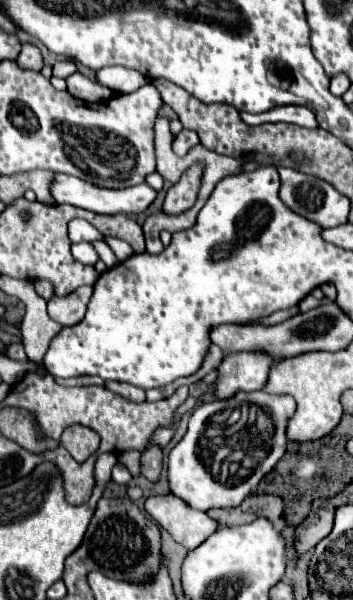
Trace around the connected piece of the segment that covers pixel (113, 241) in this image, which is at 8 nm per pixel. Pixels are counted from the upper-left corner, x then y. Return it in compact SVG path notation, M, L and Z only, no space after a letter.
M104 236L104 242L112 248L112 252L116 254L116 258L122 262L126 258L132 256L132 248L124 242L124 240L118 240L118 238L110 238L110 236Z

